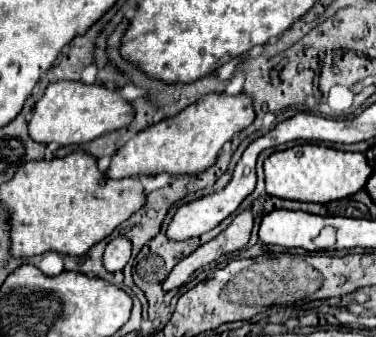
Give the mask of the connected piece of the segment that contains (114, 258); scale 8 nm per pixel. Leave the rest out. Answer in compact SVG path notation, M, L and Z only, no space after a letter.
M120 236L120 238L114 238L108 242L106 250L104 250L104 268L108 272L116 272L116 270L122 270L130 258L130 250L132 250L132 244L128 242L128 238Z

